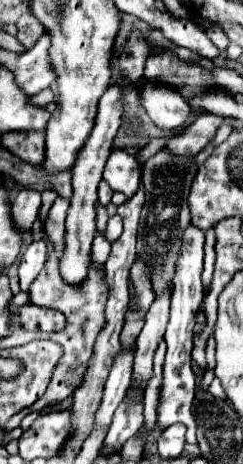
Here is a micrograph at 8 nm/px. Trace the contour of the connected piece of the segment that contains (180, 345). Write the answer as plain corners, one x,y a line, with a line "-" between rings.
189,225
183,233
183,247
177,261
177,273
175,273
175,289
171,297
171,319
165,331
167,341
167,355
163,363
163,383
159,389
157,399
157,423
161,429
167,429
173,423
182,421
186,427
186,442
197,444
197,419
191,411
193,397
195,397
195,373
191,369
191,349
193,349
193,329
195,329
195,313
199,313
199,307
203,303
205,291
201,285
201,271
203,271
203,243
205,233
193,225

